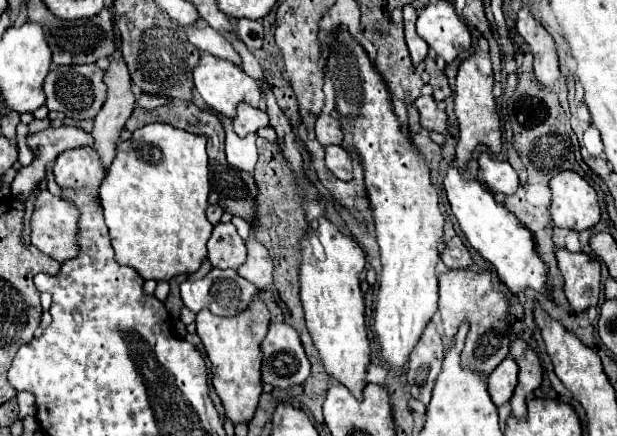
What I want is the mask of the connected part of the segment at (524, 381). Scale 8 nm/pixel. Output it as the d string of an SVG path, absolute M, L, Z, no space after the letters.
M520 339L512 341L510 353L514 355L514 361L518 361L518 367L520 367L518 385L512 395L510 407L516 419L526 419L526 397L528 393L532 393L542 385L542 367L536 353Z

